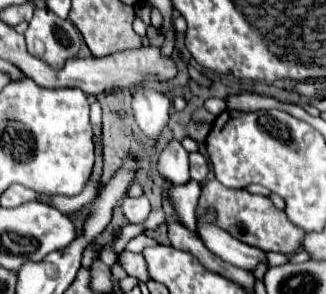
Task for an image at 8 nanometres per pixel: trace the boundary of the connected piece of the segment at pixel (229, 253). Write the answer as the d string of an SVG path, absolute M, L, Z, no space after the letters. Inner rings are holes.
M213 211L209 215L205 215L203 219L199 219L197 227L199 227L199 235L201 235L203 243L209 247L209 251L215 253L217 257L221 257L225 263L231 263L245 271L255 271L259 263L269 265L265 251L251 247L247 243L239 243L239 239L227 235L227 231L219 231L219 227L215 227Z

